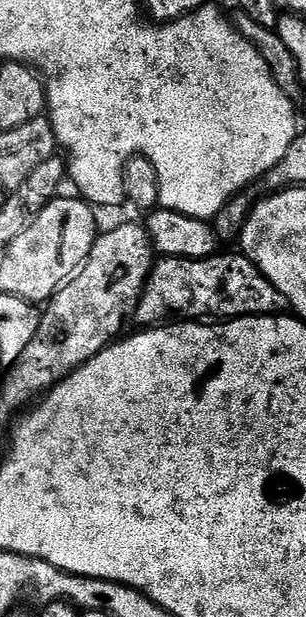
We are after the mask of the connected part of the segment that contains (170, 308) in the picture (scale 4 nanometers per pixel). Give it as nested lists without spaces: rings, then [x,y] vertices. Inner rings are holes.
[[[217,253],[206,259],[169,259],[160,257],[153,262],[152,272],[148,274],[148,283],[144,287],[144,294],[134,312],[136,327],[147,329],[163,327],[173,323],[185,321],[227,321],[241,319],[247,315],[271,315],[285,310],[286,304],[281,295],[276,294],[276,287],[246,258],[243,253],[223,255]]]

